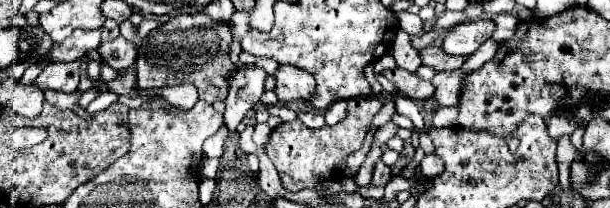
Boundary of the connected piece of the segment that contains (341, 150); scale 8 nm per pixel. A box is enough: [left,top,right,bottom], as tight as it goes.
[266,98,382,192]

